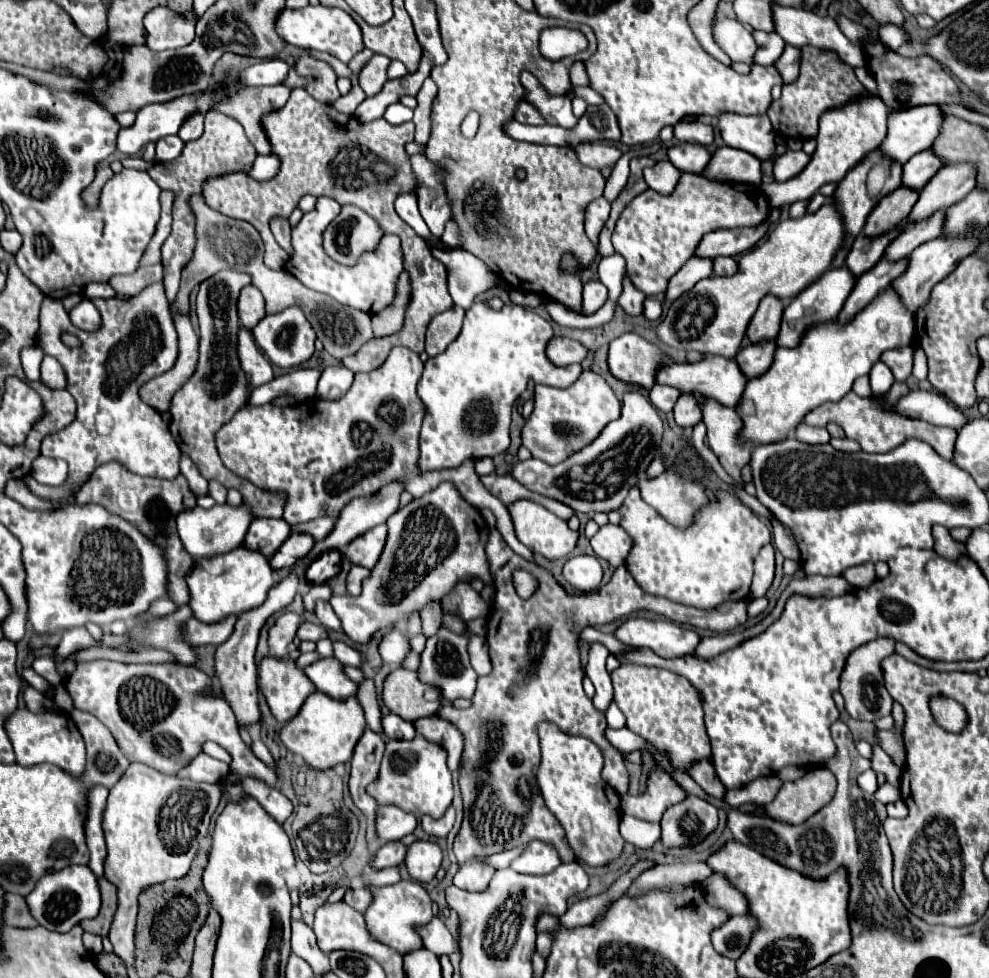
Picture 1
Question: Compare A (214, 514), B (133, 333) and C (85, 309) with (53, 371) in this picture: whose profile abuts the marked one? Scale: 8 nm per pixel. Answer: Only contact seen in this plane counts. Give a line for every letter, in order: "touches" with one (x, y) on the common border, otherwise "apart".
A: apart
B: touches (62, 367)
C: apart

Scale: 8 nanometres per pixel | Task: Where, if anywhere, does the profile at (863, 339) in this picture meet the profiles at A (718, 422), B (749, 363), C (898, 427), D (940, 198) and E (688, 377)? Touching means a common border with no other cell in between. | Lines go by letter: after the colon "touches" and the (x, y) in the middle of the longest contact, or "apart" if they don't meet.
A: touches (740, 429)
B: touches (768, 367)
C: touches (825, 402)
D: apart
E: touches (741, 394)

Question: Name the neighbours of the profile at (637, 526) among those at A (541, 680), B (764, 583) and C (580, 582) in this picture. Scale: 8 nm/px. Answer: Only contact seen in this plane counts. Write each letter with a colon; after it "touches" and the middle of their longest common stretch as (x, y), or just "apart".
A: touches (667, 598)
B: touches (753, 566)
C: apart

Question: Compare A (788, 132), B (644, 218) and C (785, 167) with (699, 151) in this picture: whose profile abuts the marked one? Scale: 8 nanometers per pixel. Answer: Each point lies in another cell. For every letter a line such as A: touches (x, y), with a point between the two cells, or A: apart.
A: apart
B: touches (692, 173)
C: apart

